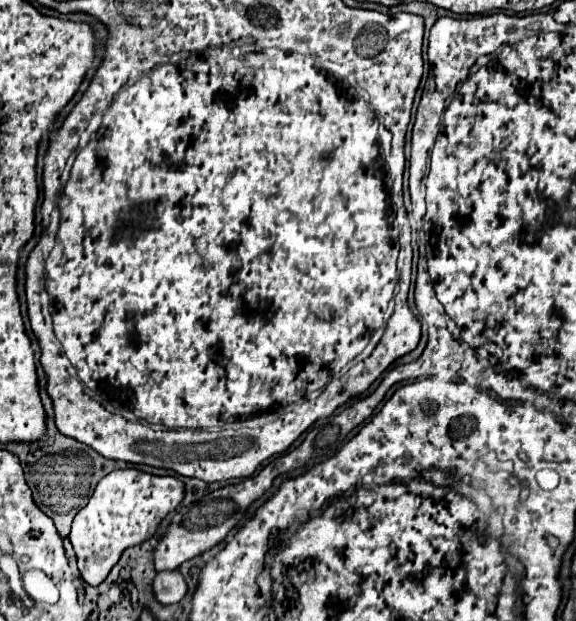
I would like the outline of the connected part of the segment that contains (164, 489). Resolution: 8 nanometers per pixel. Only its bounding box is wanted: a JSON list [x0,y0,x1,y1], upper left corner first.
[70,470,184,586]

